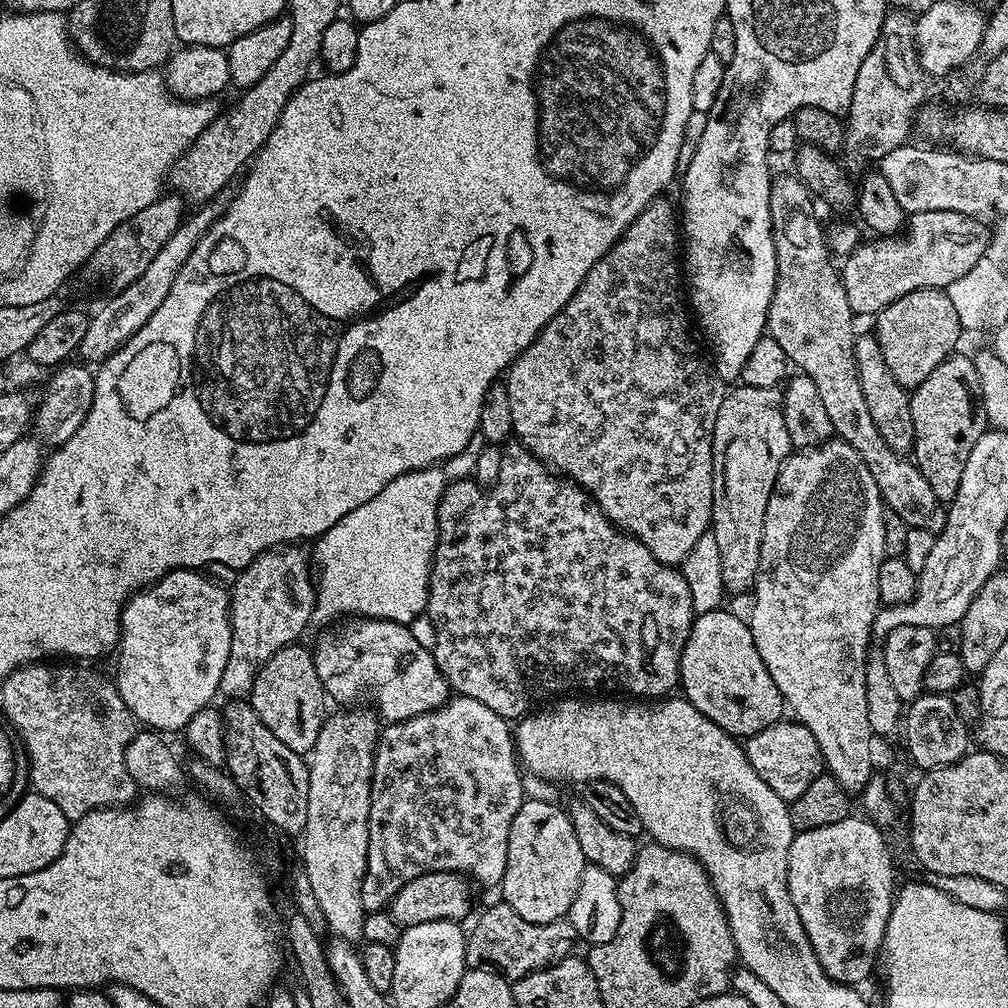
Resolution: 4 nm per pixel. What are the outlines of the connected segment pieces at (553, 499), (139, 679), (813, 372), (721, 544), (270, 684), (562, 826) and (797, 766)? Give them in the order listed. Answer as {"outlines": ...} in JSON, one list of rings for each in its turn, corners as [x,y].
{"outlines":[[[[509,443],[503,449],[500,457],[500,476],[495,484],[491,485],[490,490],[485,490],[472,478],[456,480],[453,484],[451,481],[445,487],[438,506],[438,538],[428,583],[426,620],[432,623],[432,632],[436,635],[436,641],[431,641],[430,644],[432,656],[453,693],[474,698],[474,702],[490,706],[494,714],[505,718],[523,717],[541,702],[549,698],[560,698],[565,694],[579,693],[576,692],[579,688],[584,694],[664,698],[671,693],[668,691],[672,687],[675,689],[680,683],[680,659],[692,629],[693,619],[690,587],[687,586],[681,569],[654,558],[654,554],[650,554],[650,550],[641,540],[636,540],[617,528],[579,484],[573,484],[571,480],[553,474],[547,464],[543,464],[533,452],[529,452],[519,443]]],[[[174,568],[162,579],[140,589],[120,616],[120,661],[116,664],[114,683],[122,702],[145,729],[161,734],[179,733],[198,714],[217,699],[222,670],[230,658],[232,619],[228,616],[230,596],[200,570]]],[[[794,174],[788,176],[777,175],[770,186],[770,222],[774,234],[774,246],[776,247],[776,289],[770,298],[770,310],[768,311],[767,335],[782,346],[787,359],[797,364],[799,371],[818,386],[818,394],[822,403],[826,405],[826,414],[830,414],[832,431],[839,439],[844,440],[870,466],[870,474],[874,474],[874,482],[878,482],[880,497],[884,500],[885,509],[892,512],[908,528],[918,530],[930,530],[939,534],[944,528],[945,509],[942,502],[930,490],[930,482],[922,478],[922,474],[916,468],[915,463],[907,455],[892,452],[890,446],[886,446],[886,438],[878,434],[878,426],[874,426],[874,418],[870,418],[870,410],[866,410],[866,398],[862,398],[862,386],[856,373],[854,362],[854,346],[857,333],[852,332],[852,320],[854,314],[850,310],[850,302],[846,302],[846,290],[840,281],[840,273],[837,265],[828,261],[830,257],[829,237],[826,228],[820,225],[816,217],[814,197],[808,187]]],[[[741,383],[738,388],[732,392],[729,391],[725,395],[722,406],[718,406],[718,419],[714,422],[714,438],[712,439],[712,485],[714,486],[714,494],[712,495],[712,522],[710,531],[714,539],[718,542],[718,549],[721,551],[722,562],[722,582],[724,583],[725,593],[744,592],[753,587],[758,574],[758,562],[760,561],[760,551],[762,550],[762,526],[766,522],[766,506],[770,502],[770,494],[774,490],[774,482],[778,478],[780,468],[788,459],[793,451],[792,443],[790,442],[790,434],[786,434],[786,422],[782,414],[782,402],[784,401],[784,393],[779,387],[759,389],[758,386],[750,386]]],[[[300,642],[286,645],[282,650],[278,650],[278,654],[274,654],[274,658],[270,658],[270,662],[266,662],[266,666],[262,666],[262,670],[258,670],[250,693],[250,703],[258,718],[262,718],[266,730],[274,734],[274,738],[279,738],[286,746],[290,746],[290,750],[308,754],[315,746],[326,719],[326,711],[324,712],[326,693],[322,682],[318,682],[318,670],[314,670],[311,651],[307,647],[304,649],[302,645]]],[[[525,799],[510,826],[506,870],[498,885],[499,891],[504,891],[503,903],[509,904],[518,918],[526,918],[526,922],[545,924],[565,919],[574,894],[578,894],[585,867],[571,815],[548,800]]],[[[781,718],[775,724],[766,726],[766,730],[747,737],[743,746],[750,766],[758,770],[758,778],[762,778],[762,782],[766,782],[778,798],[789,802],[804,793],[806,786],[810,786],[810,782],[814,782],[814,778],[818,778],[826,768],[818,742],[814,742],[814,734],[792,718]]]]}

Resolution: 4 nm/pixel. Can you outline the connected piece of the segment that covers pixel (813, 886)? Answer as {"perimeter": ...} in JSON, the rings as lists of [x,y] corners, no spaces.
{"perimeter":[[[849,814],[842,818],[842,822],[834,822],[834,826],[796,832],[788,859],[790,898],[794,898],[794,906],[798,906],[798,918],[802,918],[802,926],[806,926],[810,946],[814,946],[814,954],[818,954],[818,962],[822,962],[828,977],[849,986],[860,986],[871,974],[872,967],[875,964],[877,967],[897,887],[892,858],[880,833],[883,832],[881,825],[863,815],[856,815]]]}

